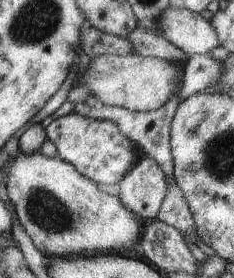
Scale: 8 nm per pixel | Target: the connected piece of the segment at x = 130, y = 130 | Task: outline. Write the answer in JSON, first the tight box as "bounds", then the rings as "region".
{"bounds":[71,95,179,179],"region":[[[172,95],[170,100],[166,101],[166,104],[162,105],[162,107],[158,107],[158,109],[154,111],[137,112],[135,114],[129,112],[128,109],[124,109],[123,107],[104,105],[102,102],[98,102],[93,107],[90,103],[86,105],[85,102],[81,102],[74,104],[74,108],[71,113],[74,112],[94,119],[108,119],[110,121],[117,122],[122,133],[125,134],[130,141],[133,141],[134,145],[137,145],[140,154],[152,157],[165,171],[167,178],[172,179],[174,165],[170,145],[170,129],[174,114],[179,106],[179,102],[178,95]]]}

